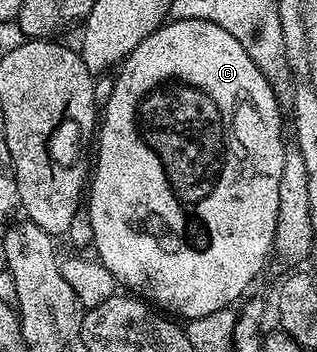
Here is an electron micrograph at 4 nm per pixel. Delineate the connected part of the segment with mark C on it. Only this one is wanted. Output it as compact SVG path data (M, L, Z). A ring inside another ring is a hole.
M174 20L173 22L163 23L148 38L144 38L144 42L140 42L140 46L136 46L136 50L132 50L132 54L126 57L121 68L122 73L119 74L118 81L115 82L114 89L110 92L110 101L106 104L106 121L103 124L101 121L100 124L102 137L98 140L98 165L94 168L94 185L91 188L89 185L88 188L88 196L90 192L90 228L94 231L94 248L98 251L96 256L100 263L114 276L119 285L127 284L130 287L127 289L137 290L147 301L153 302L155 305L158 303L159 309L167 308L167 310L162 309L167 313L175 312L175 314L170 313L175 317L186 316L187 321L195 320L204 314L212 314L212 310L220 310L233 305L235 303L233 300L239 299L238 301L241 301L243 299L241 296L245 294L246 287L253 282L254 275L265 266L270 252L272 254L277 226L277 203L280 201L278 185L280 185L280 172L284 167L284 156L288 149L286 144L282 145L282 116L284 116L284 112L278 106L278 99L268 82L268 78L264 78L264 74L260 74L256 62L252 62L252 58L248 58L248 50L244 50L244 46L240 46L240 42L236 42L236 38L232 38L232 34L228 34L228 30L224 30L207 20Z

